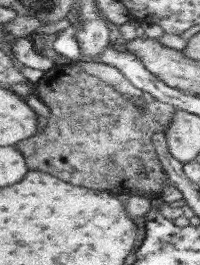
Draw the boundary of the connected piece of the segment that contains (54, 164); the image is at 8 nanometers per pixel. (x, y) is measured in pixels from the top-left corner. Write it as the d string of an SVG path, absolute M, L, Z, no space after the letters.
M56 65L45 72L36 85L35 93L49 107L49 118L45 128L38 130L37 135L17 144L29 159L29 167L35 167L37 157L37 165L47 169L45 173L53 173L55 177L59 177L61 171L61 179L73 185L109 193L127 191L131 195L133 188L137 188L147 196L150 193L160 195L162 181L167 176L161 169L159 157L154 150L153 133L166 133L174 115L182 109L154 98L151 103L146 103L146 111L141 112L130 100L117 94L115 89L112 90L101 79L79 69L79 66Z

